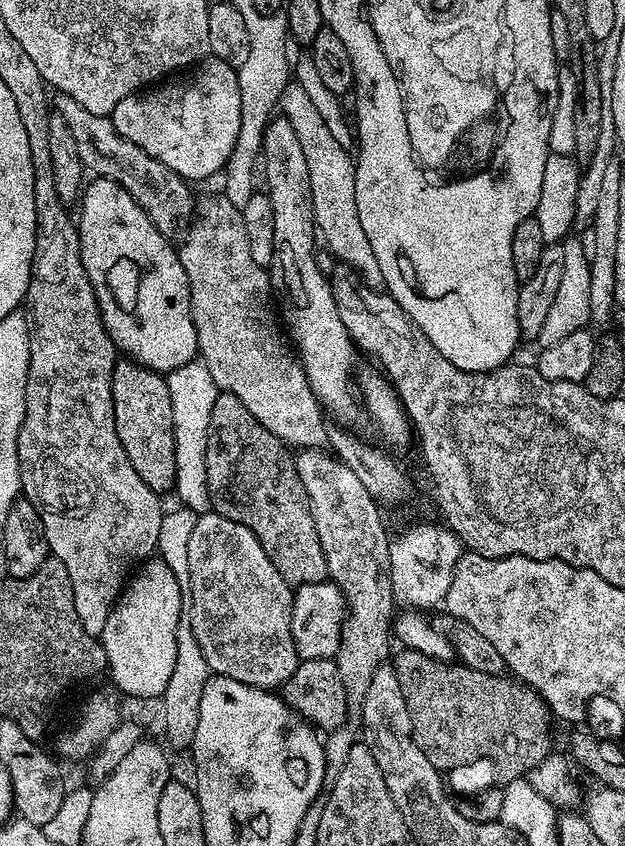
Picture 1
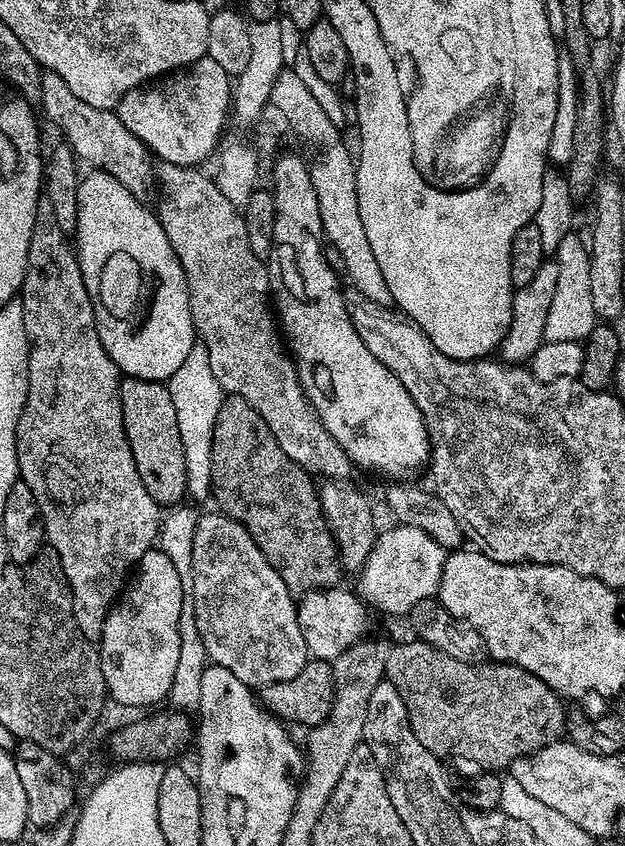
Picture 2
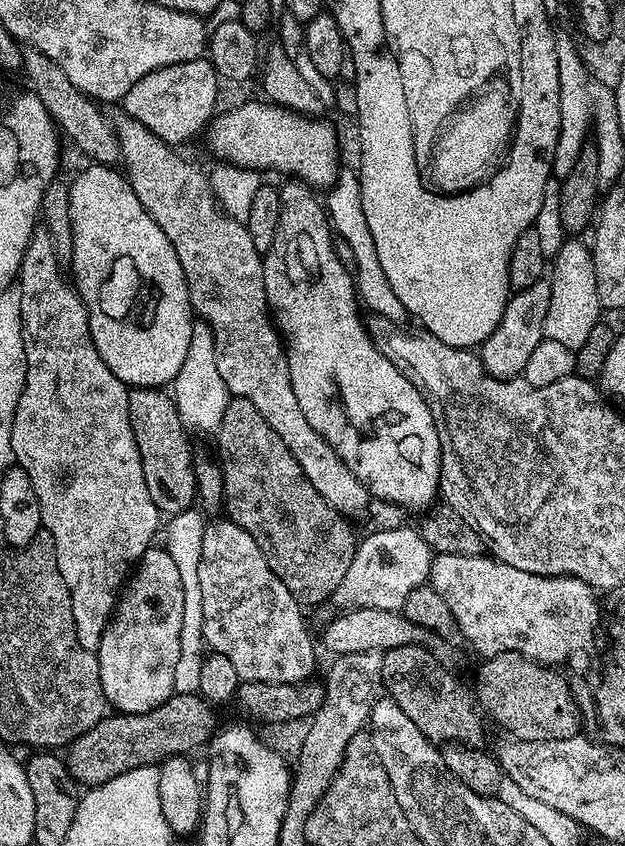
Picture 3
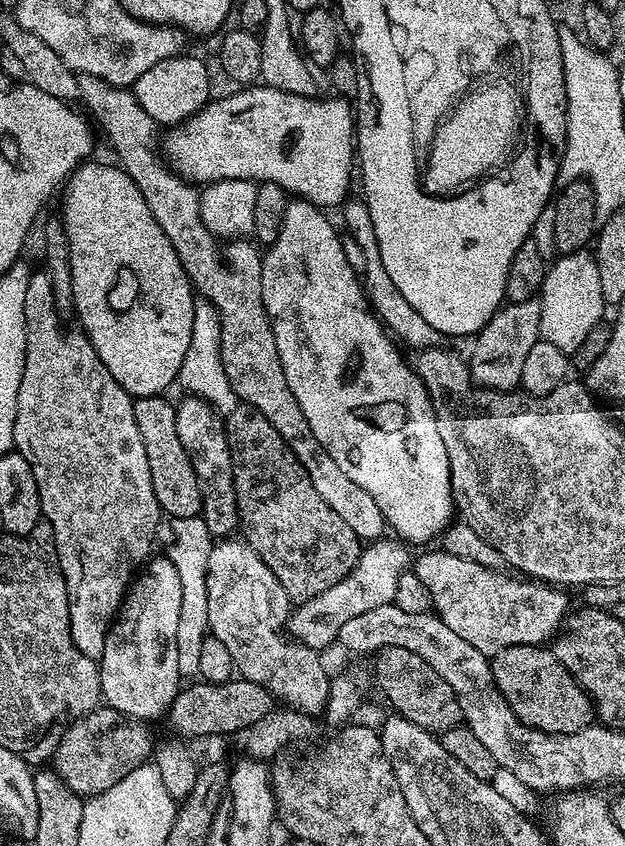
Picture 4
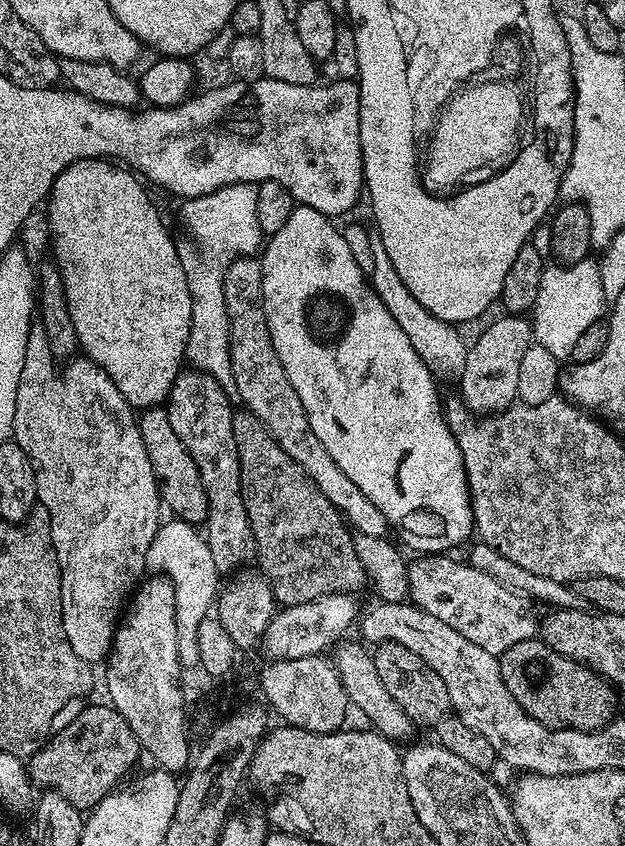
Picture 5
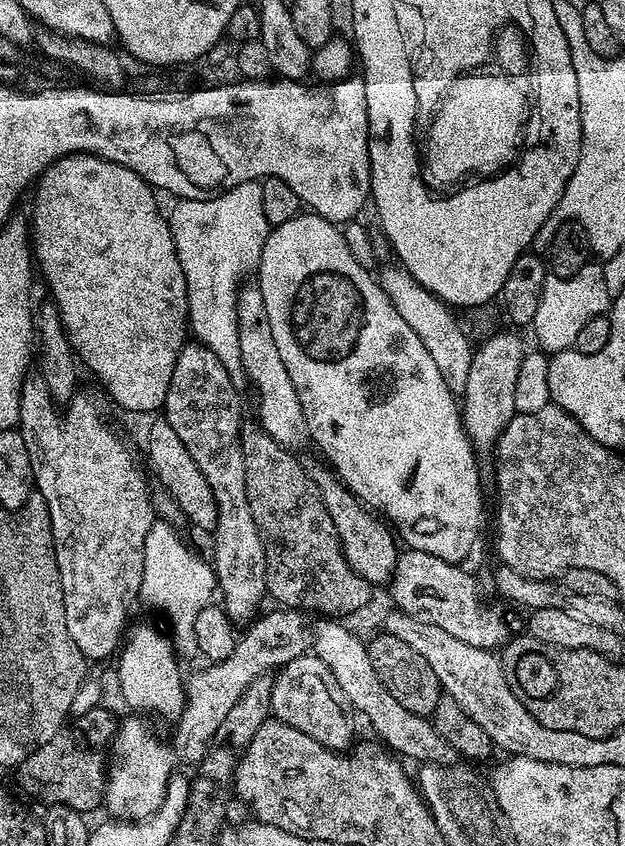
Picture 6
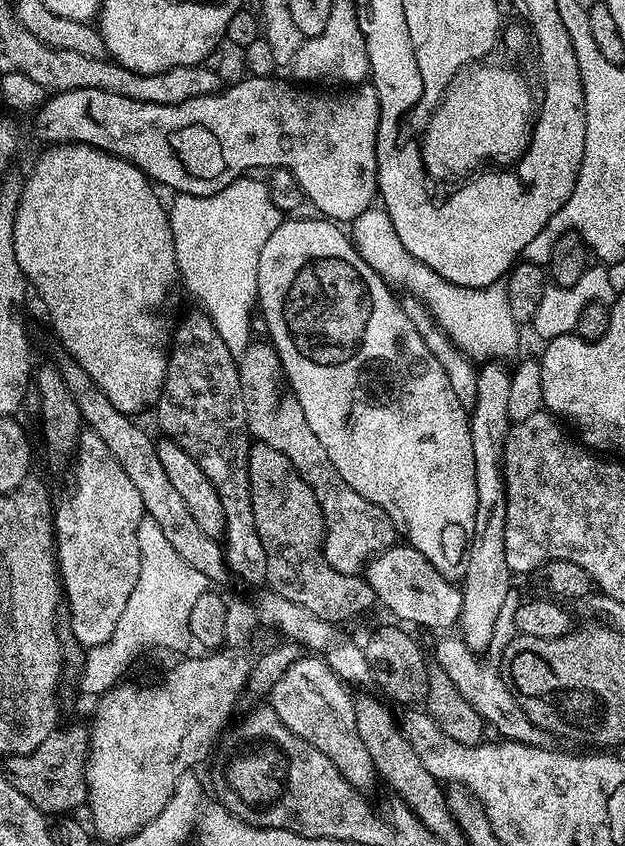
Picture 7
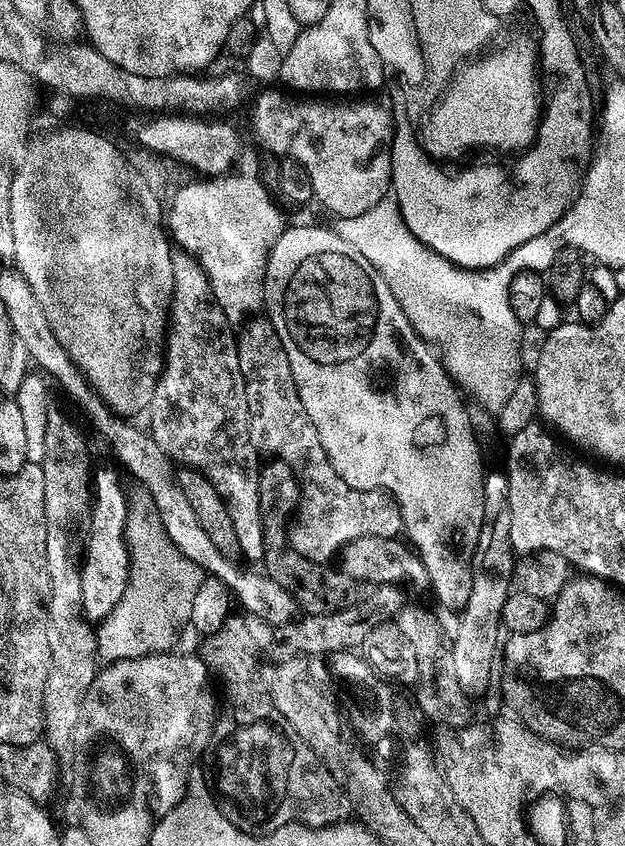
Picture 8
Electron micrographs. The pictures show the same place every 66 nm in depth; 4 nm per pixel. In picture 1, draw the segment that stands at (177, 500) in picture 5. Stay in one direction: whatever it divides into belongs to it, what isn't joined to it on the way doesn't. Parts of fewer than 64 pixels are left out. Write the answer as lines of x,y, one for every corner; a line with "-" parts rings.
120,358
112,371
112,397
118,442
122,442
126,458
130,458
130,466
150,490
171,493
176,487
176,431
167,379
134,360

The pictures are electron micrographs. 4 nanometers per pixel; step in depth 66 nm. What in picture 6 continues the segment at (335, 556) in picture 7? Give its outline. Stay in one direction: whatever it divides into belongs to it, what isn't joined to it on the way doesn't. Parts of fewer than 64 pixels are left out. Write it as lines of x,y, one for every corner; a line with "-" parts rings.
331,467
312,468
310,475
316,489
320,491
320,500
332,519
334,530
340,539
340,550
344,553
346,562
361,575
371,586
387,585
392,579
392,571
396,568
398,555
397,537
393,529
379,515
373,514
361,504
334,475

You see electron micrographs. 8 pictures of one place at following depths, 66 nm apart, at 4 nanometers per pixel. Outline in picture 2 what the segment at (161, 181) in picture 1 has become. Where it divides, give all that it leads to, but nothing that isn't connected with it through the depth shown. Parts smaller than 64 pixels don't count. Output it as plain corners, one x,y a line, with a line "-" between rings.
45,71
40,81
42,90
39,107
44,107
49,122
64,135
61,137
74,150
77,161
84,163
85,160
89,169
118,178
118,182
122,182
126,190
143,197
144,191
154,184
154,160
144,143
134,138
134,134
126,130
126,126
122,126
113,109
90,106
90,102
82,102
82,98
78,98
78,94
74,94
74,90
70,90
70,86
66,86
66,82
58,78
58,74

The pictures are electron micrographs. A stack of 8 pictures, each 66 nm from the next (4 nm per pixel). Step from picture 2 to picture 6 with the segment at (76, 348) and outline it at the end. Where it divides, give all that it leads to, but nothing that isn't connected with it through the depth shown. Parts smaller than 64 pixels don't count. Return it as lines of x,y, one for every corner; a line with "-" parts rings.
39,374
25,376
18,430
30,453
35,491
50,510
58,574
62,578
62,602
66,606
66,630
70,630
70,638
82,650
85,660
95,662
111,657
126,635
128,611
140,595
146,534
154,522
154,509
150,487
127,442
104,421
95,398
76,394
67,401
64,413
56,408
57,401
46,390
44,379

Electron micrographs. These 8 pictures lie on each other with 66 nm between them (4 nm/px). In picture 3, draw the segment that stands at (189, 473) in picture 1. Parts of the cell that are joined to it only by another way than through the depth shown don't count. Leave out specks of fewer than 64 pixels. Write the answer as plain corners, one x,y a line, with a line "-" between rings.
193,323
190,350
186,350
186,362
182,362
182,370
178,370
172,380
170,395
175,400
178,414
189,433
215,433
216,427
222,422
222,414
226,414
230,393
226,382
222,382
222,374
218,374
218,362
214,355
214,334
209,324

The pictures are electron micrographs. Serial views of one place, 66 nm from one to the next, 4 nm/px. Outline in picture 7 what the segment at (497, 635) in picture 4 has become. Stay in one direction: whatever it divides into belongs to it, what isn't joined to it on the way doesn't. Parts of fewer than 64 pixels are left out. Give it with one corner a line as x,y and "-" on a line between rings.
397,543
372,557
366,565
366,581
372,596
379,603
381,600
397,616
397,621
409,620
410,623
421,624
424,628
448,628
444,630
452,630
459,625
463,591
453,581
447,580
424,555
407,543

